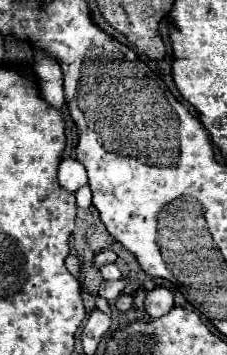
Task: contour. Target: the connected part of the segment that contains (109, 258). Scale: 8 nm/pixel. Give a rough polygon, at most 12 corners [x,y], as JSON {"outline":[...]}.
{"outline":[[101,250],[93,258],[93,268],[101,270],[105,264],[117,260],[113,250]]}

